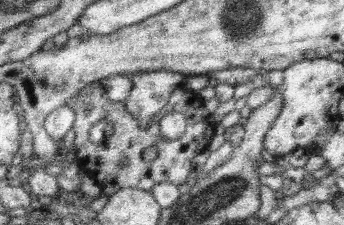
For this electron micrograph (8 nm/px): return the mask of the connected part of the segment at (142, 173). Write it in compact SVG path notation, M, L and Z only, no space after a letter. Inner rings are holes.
M99 82L88 83L86 87L83 87L75 95L74 102L70 106L75 113L71 129L74 132L73 143L78 167L94 179L100 187L101 201L124 187L136 187L149 192L156 183L166 181L166 183L178 186L187 182L193 176L192 172L197 168L194 157L207 147L215 127L214 120L210 121L208 111L206 111L206 119L202 117L200 111L194 111L192 117L194 119L198 117L198 123L202 121L208 125L188 125L186 123L186 129L184 128L184 132L178 139L168 140L164 136L158 135L158 127L138 127L136 119L126 112L124 103L110 101ZM100 119L112 124L112 133L103 142L90 142L90 126ZM155 146L158 152L156 152L154 159L148 162L142 160L142 151L146 147Z

